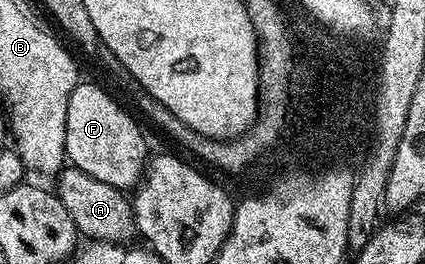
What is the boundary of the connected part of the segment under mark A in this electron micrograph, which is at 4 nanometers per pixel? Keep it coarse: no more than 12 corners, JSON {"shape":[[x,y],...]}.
{"shape":[[72,166],[57,197],[90,241],[137,236],[130,197]]}

